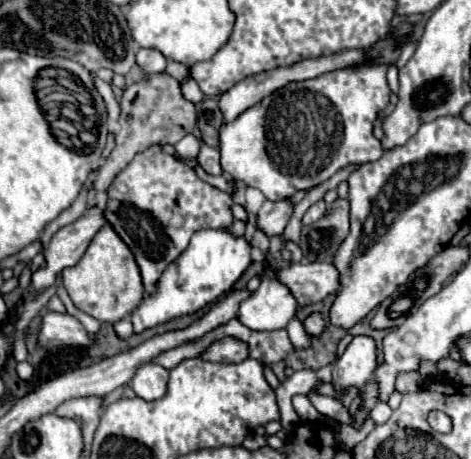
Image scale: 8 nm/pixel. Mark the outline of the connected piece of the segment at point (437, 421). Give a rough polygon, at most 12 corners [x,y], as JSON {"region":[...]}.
{"region":[[431,411],[427,419],[435,431],[451,429],[449,417],[441,411]]}

